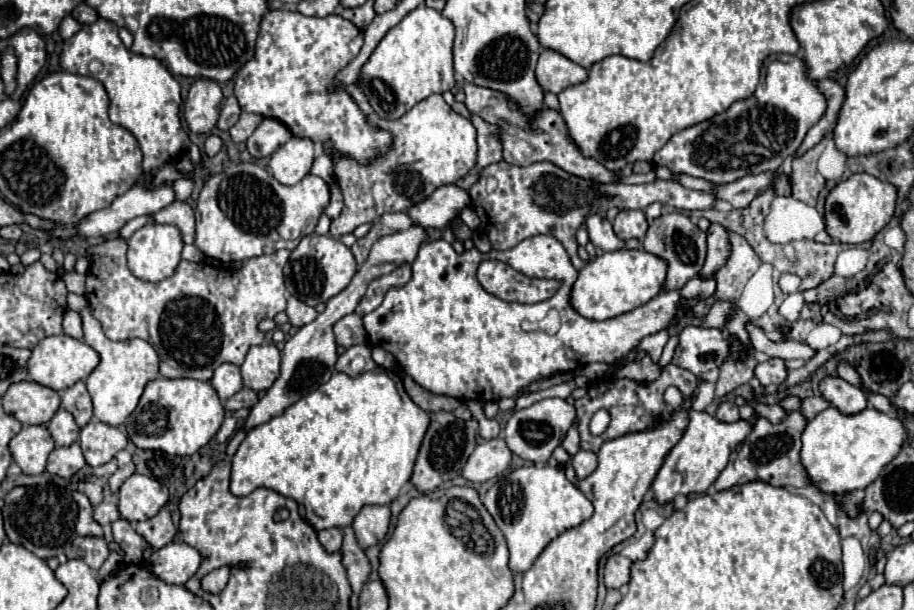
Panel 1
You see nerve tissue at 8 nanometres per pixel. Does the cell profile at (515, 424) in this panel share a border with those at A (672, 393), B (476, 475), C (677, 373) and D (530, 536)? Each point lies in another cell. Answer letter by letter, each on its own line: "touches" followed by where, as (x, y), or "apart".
A: apart
B: touches (507, 444)
C: touches (575, 410)
D: touches (537, 464)

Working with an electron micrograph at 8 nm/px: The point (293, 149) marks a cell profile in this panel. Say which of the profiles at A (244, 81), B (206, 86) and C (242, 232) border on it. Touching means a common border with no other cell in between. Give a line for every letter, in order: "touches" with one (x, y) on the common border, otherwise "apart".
A: touches (306, 139)
B: apart
C: touches (284, 183)

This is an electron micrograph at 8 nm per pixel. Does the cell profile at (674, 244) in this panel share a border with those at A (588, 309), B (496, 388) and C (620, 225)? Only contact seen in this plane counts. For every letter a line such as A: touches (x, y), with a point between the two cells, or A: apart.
A: touches (663, 259)
B: touches (682, 285)
C: touches (646, 231)

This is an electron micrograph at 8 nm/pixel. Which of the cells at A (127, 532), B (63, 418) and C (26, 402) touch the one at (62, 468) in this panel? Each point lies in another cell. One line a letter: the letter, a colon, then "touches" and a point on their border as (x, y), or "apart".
A: apart
B: touches (68, 445)
C: apart

